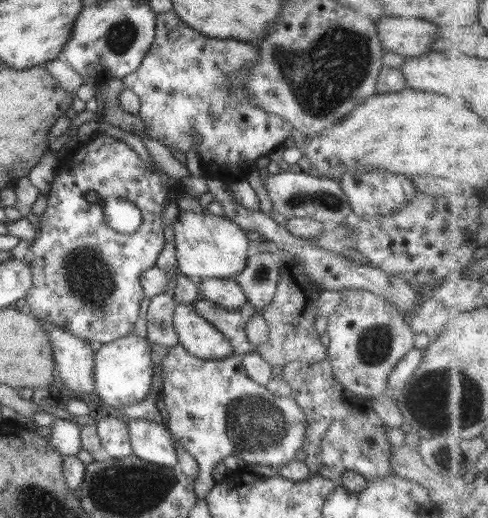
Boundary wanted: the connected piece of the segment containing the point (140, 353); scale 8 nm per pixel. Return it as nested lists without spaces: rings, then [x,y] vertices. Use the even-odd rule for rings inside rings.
[[[133,332],[116,338],[106,345],[102,344],[93,354],[93,392],[102,403],[117,410],[140,403],[147,397],[152,367],[150,346],[146,338],[140,338]]]

